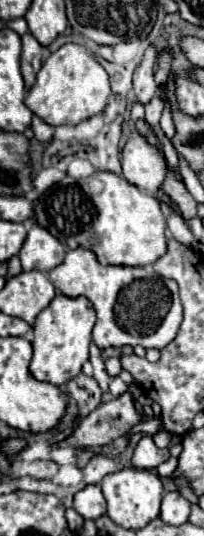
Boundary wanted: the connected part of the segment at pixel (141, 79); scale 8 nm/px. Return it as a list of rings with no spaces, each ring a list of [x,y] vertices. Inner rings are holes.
[[[150,45],[142,55],[138,69],[134,71],[134,95],[142,105],[146,105],[158,91],[154,83],[154,71],[152,71],[156,57],[158,57],[158,49],[156,45]]]

